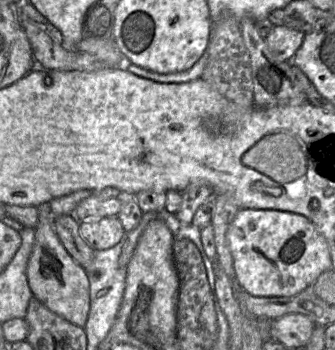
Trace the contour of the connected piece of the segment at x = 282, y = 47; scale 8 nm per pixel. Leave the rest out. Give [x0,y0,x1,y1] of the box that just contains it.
[265,25,306,61]

